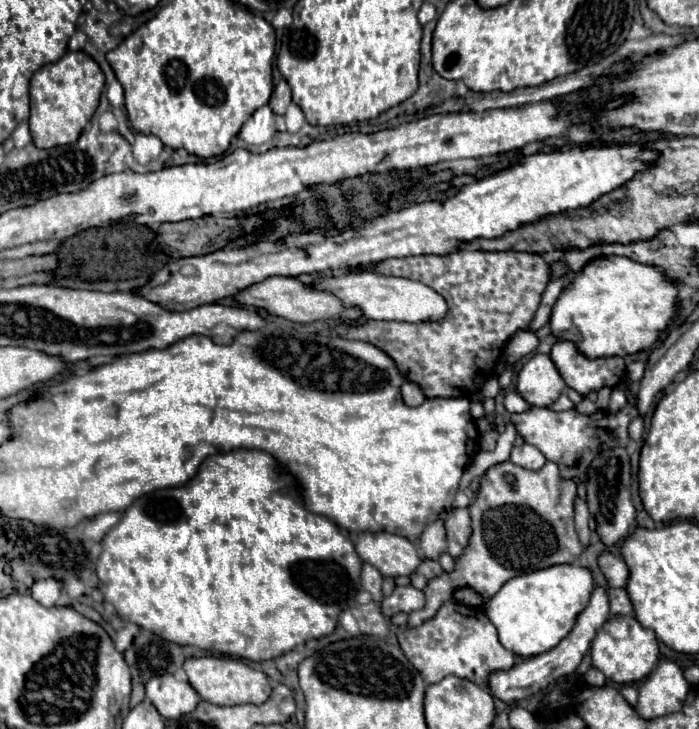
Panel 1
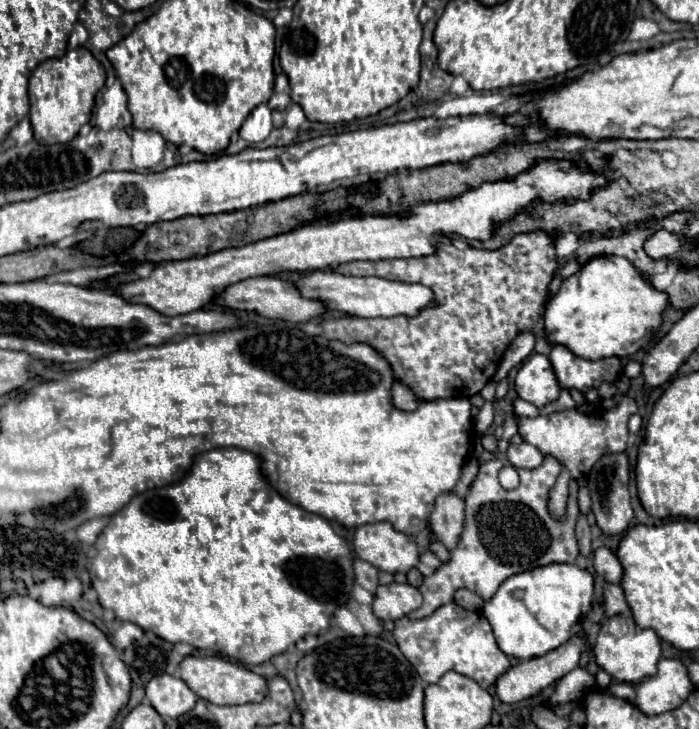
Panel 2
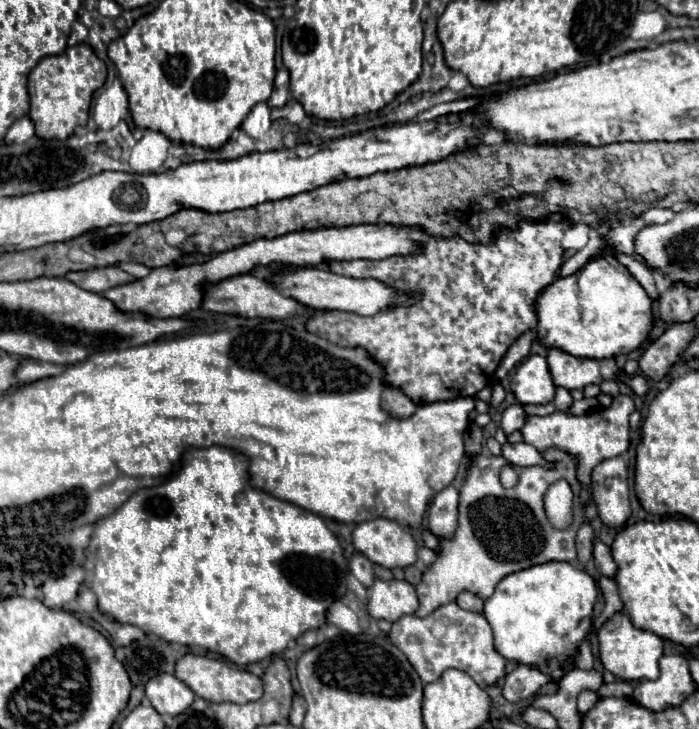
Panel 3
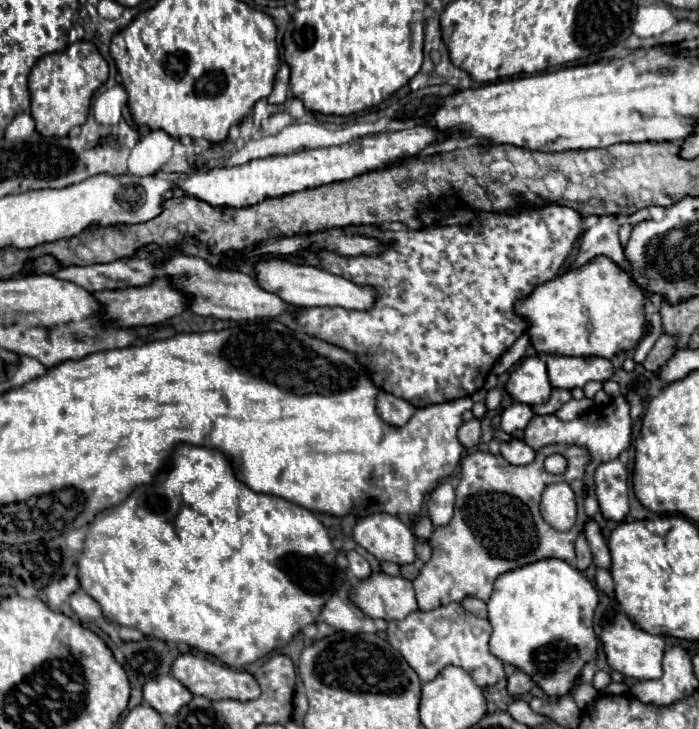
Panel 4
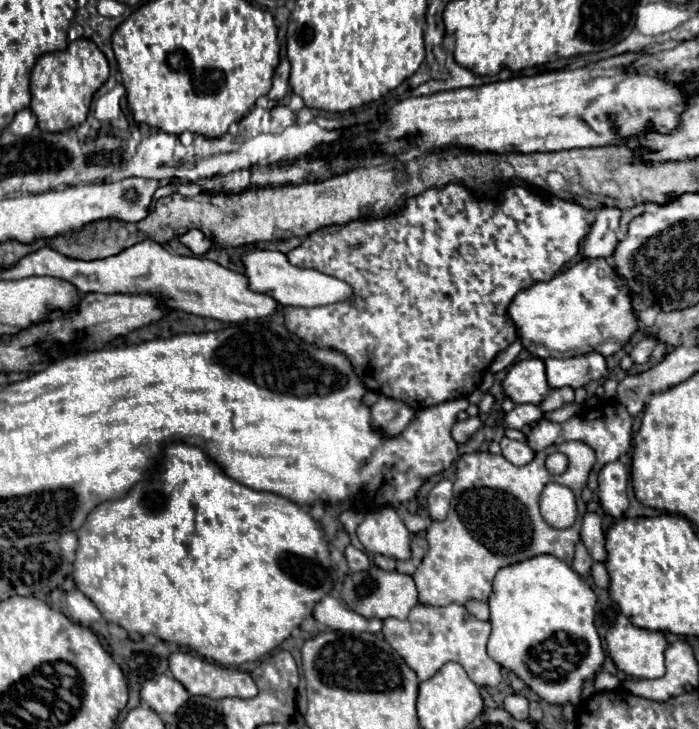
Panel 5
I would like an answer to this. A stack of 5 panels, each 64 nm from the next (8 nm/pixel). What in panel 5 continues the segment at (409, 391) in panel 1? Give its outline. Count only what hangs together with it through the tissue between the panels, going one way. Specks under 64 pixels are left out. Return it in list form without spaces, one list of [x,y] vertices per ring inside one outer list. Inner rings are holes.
[[[388,396],[378,398],[378,402],[372,406],[372,420],[376,428],[382,428],[386,436],[398,436],[408,422],[414,418],[414,410],[398,400],[392,400]]]

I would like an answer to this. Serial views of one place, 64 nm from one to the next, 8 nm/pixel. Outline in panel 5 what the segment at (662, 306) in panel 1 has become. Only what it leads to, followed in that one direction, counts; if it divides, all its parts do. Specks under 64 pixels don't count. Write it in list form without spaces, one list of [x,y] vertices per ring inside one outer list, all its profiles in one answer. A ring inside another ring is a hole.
[[[582,260],[556,274],[548,282],[536,282],[512,300],[508,316],[514,320],[524,348],[538,358],[570,358],[588,352],[612,356],[622,350],[638,330],[638,316],[632,312],[632,292],[604,260]]]

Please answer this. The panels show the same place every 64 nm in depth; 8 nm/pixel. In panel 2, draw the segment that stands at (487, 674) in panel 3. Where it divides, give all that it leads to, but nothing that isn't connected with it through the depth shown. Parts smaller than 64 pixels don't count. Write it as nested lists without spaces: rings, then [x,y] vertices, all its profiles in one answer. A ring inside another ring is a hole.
[[[454,602],[440,606],[432,616],[422,620],[410,620],[406,616],[396,620],[394,638],[426,684],[436,684],[446,672],[454,670],[488,690],[494,680],[510,668],[510,658],[498,648],[490,622],[482,614],[464,610]]]

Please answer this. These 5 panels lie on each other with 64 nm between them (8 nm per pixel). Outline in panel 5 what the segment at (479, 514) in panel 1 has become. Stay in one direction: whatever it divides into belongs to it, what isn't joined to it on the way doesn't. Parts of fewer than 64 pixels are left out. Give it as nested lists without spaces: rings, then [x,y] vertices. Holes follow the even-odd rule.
[[[564,442],[544,452],[526,466],[510,464],[502,454],[472,452],[460,456],[456,462],[456,482],[450,514],[442,522],[432,522],[428,538],[428,554],[414,572],[418,588],[418,600],[426,606],[448,606],[452,602],[466,604],[468,600],[488,600],[492,592],[492,580],[504,566],[524,562],[540,554],[552,554],[566,564],[574,558],[574,546],[580,540],[580,520],[584,516],[584,502],[580,498],[586,486],[596,456],[584,442]],[[552,452],[568,456],[568,470],[560,476],[552,476],[544,460]],[[548,482],[558,482],[574,488],[578,498],[578,520],[568,530],[556,530],[544,522],[538,510],[538,496]]]

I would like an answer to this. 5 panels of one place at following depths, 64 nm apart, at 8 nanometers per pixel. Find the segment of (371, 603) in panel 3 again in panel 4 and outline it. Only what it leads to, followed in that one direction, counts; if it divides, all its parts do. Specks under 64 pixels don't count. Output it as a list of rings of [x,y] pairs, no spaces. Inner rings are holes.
[[[374,572],[370,578],[352,588],[352,600],[370,618],[404,620],[410,612],[418,610],[412,582],[400,576]]]

